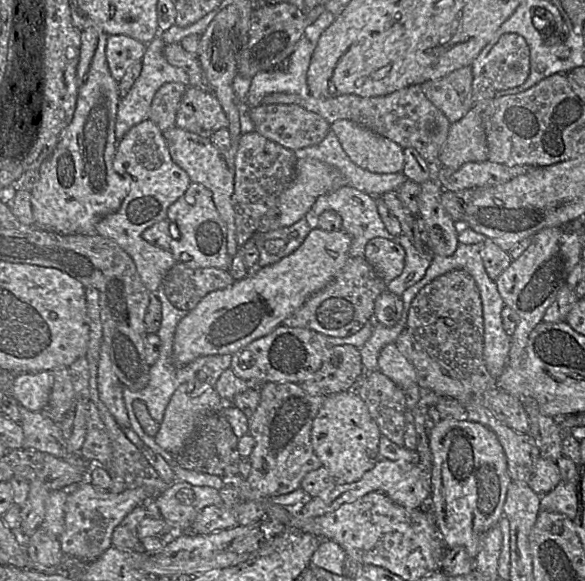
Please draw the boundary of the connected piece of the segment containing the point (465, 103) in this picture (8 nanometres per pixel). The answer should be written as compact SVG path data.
M465 66L450 74L420 84L428 100L437 107L450 121L455 123L472 109L471 66Z

